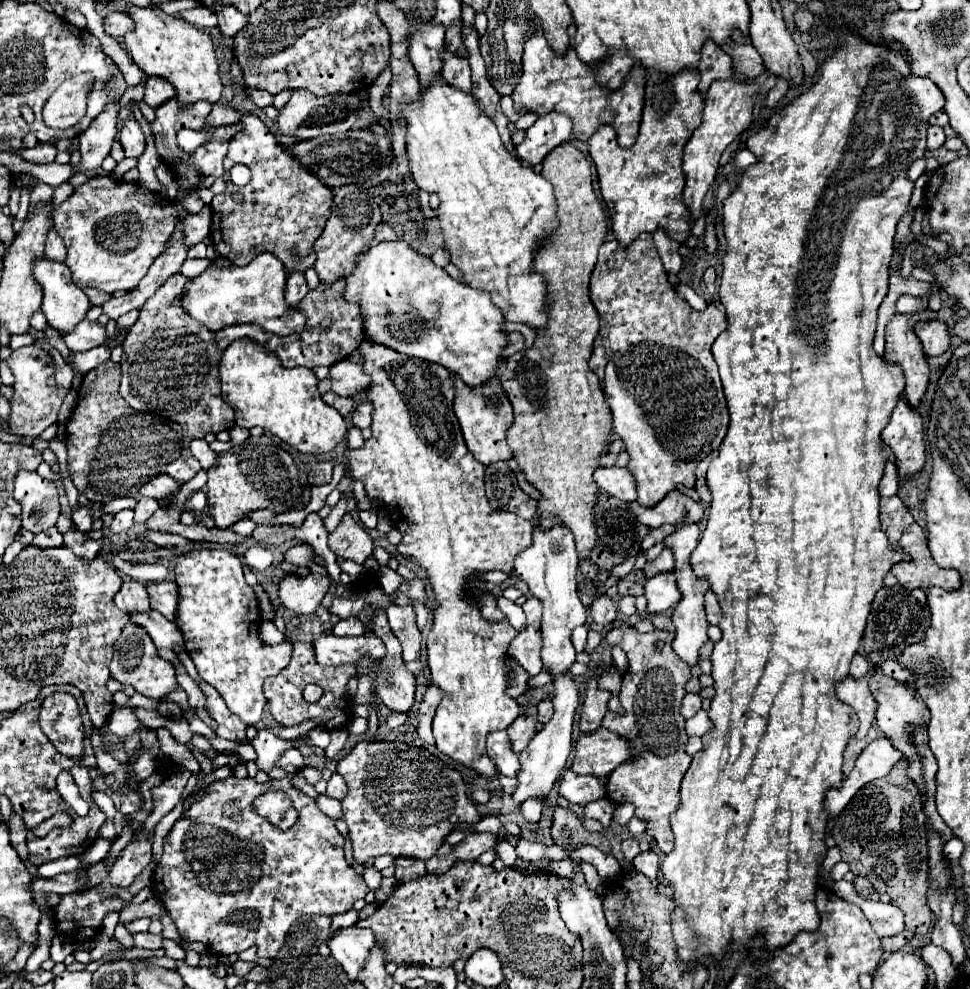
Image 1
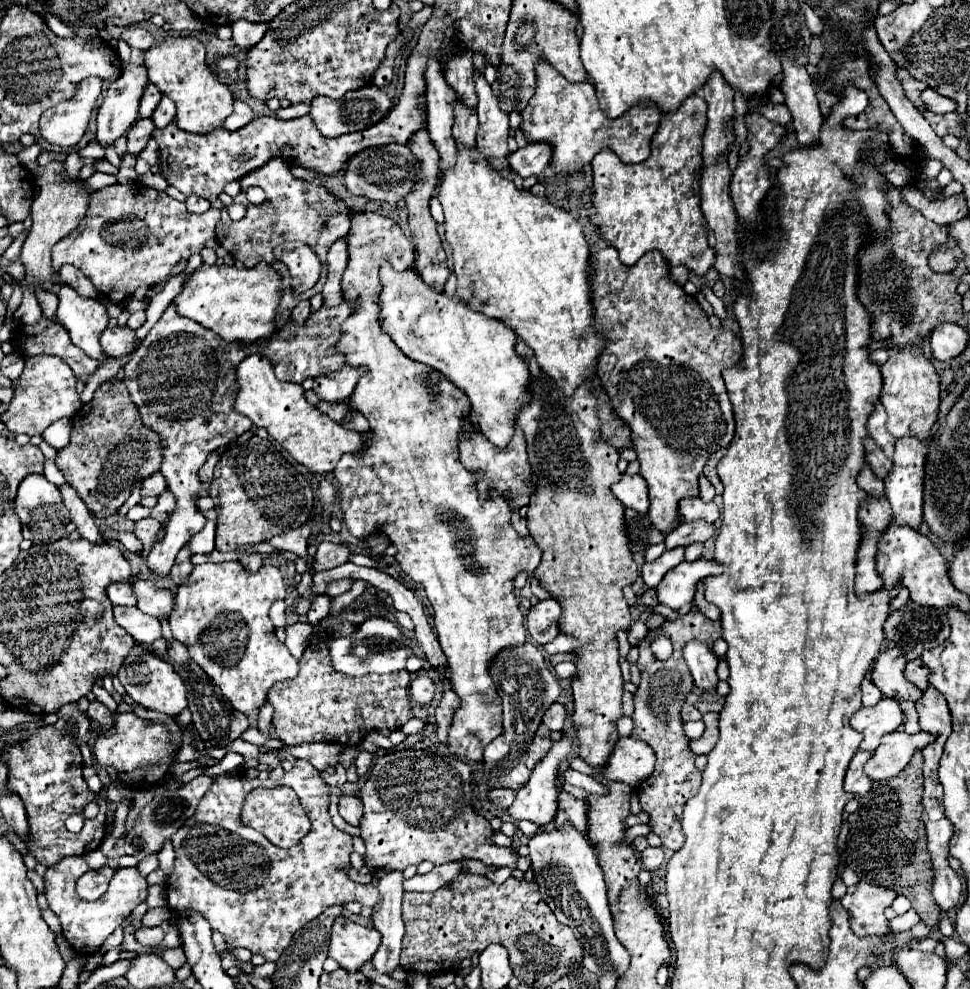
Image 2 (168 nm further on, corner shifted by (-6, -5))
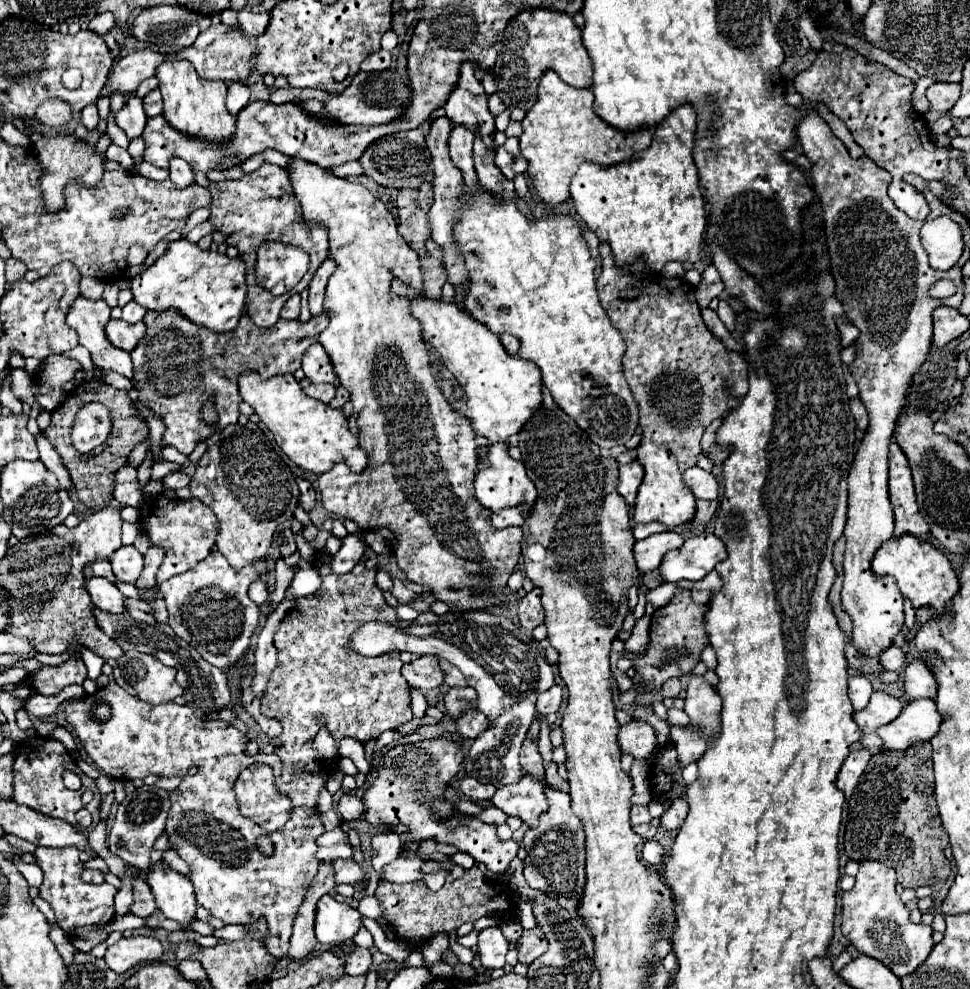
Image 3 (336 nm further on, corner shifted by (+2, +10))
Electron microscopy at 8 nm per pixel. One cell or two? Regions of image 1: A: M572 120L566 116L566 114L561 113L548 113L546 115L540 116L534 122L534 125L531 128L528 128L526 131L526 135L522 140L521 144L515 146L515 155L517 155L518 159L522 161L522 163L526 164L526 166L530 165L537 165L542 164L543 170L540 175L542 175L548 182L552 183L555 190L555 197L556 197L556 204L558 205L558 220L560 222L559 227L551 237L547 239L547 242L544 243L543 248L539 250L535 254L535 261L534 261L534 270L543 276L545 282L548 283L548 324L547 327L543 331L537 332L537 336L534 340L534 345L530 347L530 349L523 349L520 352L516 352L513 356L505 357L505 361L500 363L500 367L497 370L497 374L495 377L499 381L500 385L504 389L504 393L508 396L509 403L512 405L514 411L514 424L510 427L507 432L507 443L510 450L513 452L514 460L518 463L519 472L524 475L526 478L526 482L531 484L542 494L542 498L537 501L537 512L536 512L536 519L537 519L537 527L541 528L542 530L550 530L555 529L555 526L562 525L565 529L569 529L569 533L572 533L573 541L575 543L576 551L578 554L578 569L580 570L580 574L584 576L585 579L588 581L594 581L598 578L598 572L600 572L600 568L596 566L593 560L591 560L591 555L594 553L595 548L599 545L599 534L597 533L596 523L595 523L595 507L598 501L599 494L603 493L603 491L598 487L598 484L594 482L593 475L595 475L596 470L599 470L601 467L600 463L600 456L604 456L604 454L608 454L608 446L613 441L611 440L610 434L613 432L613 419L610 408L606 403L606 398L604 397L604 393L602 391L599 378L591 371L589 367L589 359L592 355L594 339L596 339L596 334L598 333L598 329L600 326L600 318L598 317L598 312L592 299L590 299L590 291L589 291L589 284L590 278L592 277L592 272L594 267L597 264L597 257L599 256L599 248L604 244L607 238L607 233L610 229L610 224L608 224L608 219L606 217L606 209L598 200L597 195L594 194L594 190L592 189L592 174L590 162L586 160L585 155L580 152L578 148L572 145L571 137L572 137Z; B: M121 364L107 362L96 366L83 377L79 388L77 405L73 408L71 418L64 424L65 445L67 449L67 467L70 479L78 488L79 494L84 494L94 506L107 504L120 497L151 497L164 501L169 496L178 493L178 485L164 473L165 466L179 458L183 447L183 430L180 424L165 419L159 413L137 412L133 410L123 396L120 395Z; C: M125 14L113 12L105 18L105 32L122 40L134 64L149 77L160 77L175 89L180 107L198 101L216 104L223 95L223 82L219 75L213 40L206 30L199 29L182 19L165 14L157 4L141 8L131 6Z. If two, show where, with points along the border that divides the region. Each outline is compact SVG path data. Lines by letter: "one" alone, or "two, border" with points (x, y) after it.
A: two, border (570, 142), (562, 142), (557, 145), (541, 163)
B: two, border (163, 473), (159, 473), (147, 481), (138, 490), (139, 495)
C: two, border (129, 13), (128, 15), (134, 26), (122, 39)

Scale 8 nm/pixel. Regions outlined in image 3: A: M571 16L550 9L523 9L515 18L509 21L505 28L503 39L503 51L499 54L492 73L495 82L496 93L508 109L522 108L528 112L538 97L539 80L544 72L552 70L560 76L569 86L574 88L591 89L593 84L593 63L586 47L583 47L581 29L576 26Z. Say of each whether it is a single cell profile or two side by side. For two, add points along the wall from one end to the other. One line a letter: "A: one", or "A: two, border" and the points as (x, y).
A: one

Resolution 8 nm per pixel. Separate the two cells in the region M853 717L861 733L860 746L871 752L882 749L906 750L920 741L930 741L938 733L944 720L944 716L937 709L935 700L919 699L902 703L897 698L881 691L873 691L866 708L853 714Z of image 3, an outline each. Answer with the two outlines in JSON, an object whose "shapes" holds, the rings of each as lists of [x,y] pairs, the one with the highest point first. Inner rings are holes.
{"shapes":[[[[873,691],[866,708],[853,714],[854,722],[860,729],[862,749],[871,752],[881,751],[883,740],[877,736],[878,728],[896,720],[904,707],[905,703],[897,698],[881,691]]],[[[911,700],[896,720],[878,728],[877,736],[883,740],[885,750],[906,750],[920,741],[930,741],[943,720],[935,700]]]]}

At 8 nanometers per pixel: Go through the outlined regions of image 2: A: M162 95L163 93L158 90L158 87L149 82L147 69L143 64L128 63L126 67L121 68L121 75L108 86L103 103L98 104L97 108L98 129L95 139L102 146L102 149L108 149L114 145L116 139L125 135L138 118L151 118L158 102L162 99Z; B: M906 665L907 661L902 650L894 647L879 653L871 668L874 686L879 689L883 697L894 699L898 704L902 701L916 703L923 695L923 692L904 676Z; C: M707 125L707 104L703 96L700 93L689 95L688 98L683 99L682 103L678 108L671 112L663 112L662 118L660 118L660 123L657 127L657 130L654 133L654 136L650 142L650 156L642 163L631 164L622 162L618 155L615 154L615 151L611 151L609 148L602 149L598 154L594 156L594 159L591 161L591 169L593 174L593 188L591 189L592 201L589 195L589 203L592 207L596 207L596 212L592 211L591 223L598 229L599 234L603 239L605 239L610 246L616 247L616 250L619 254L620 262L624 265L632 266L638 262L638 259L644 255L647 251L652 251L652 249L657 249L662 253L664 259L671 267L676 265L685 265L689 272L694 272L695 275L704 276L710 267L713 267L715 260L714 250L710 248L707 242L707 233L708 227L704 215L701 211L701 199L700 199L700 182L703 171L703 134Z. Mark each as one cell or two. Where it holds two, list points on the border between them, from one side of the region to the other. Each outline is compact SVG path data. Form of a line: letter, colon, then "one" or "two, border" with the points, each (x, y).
A: two, border (149, 82), (142, 88), (139, 98), (139, 117)
B: one
C: one

